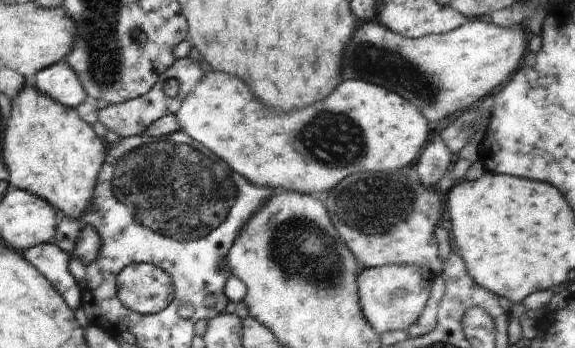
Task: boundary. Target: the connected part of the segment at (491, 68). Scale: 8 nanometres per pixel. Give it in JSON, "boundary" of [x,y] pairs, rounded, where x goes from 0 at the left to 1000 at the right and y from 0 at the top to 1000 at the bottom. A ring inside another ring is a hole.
{"boundary":[[[817,52],[812,66],[807,66],[802,78],[797,78],[788,89],[781,89],[781,95],[746,98],[739,106],[729,106],[729,112],[701,106],[692,95],[680,89],[675,78],[661,72],[652,57],[628,63],[617,78],[617,89],[610,95],[610,106],[607,106],[607,118],[603,118],[603,141],[600,141],[600,152],[597,152],[597,170],[593,170],[593,187],[590,187],[590,193],[593,193],[593,216],[597,216],[597,227],[600,227],[600,233],[628,230],[656,241],[657,247],[668,250],[673,261],[690,267],[690,273],[696,273],[701,284],[708,284],[711,296],[718,296],[718,302],[736,325],[736,336],[744,348],[767,348],[767,342],[779,336],[784,325],[791,325],[791,319],[809,319],[816,307],[830,305],[837,284],[847,273],[859,270],[864,256],[873,250],[875,239],[882,236],[889,216],[903,198],[906,164],[910,164],[910,155],[918,147],[920,101],[922,98],[903,72],[892,72],[883,80],[868,78],[852,55],[842,52]]]}

